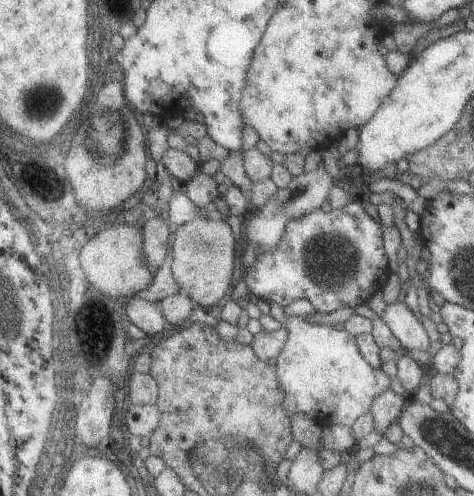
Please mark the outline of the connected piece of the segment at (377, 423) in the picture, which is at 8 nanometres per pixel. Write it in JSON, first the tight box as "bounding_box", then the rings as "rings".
{"bounding_box":[369,387,405,434],"rings":[[[389,387],[373,397],[369,413],[372,416],[372,427],[377,434],[382,434],[387,426],[396,422],[405,403],[405,398],[395,394]]]}

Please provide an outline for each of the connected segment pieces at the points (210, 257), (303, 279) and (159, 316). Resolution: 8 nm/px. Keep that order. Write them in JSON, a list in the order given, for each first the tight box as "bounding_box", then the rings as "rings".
[{"bounding_box":[169,218,239,307],"rings":[[[194,218],[178,226],[177,230],[170,235],[169,242],[170,269],[177,283],[178,293],[204,307],[220,303],[220,300],[227,296],[225,292],[230,288],[233,262],[239,258],[234,249],[235,244],[231,229],[224,219],[213,221],[209,218]]]},{"bounding_box":[241,201,391,312],"rings":[[[349,201],[349,204],[338,209],[315,209],[299,218],[288,220],[279,244],[274,250],[255,254],[255,262],[251,268],[246,268],[241,282],[246,284],[249,294],[267,302],[275,302],[281,307],[304,298],[317,312],[331,312],[344,306],[353,308],[365,303],[379,291],[391,273],[382,244],[381,226],[365,213],[357,201]]]},{"bounding_box":[126,294,165,336],"rings":[[[136,294],[126,298],[127,318],[129,322],[142,330],[147,336],[157,334],[165,326],[165,317],[159,301],[149,302]]]}]

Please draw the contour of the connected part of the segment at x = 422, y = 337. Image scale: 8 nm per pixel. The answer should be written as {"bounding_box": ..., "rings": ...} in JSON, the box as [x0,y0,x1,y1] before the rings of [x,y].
{"bounding_box":[378,301,430,352],"rings":[[[395,301],[390,305],[385,305],[378,317],[406,352],[427,350],[430,343],[427,334],[404,302]]]}

